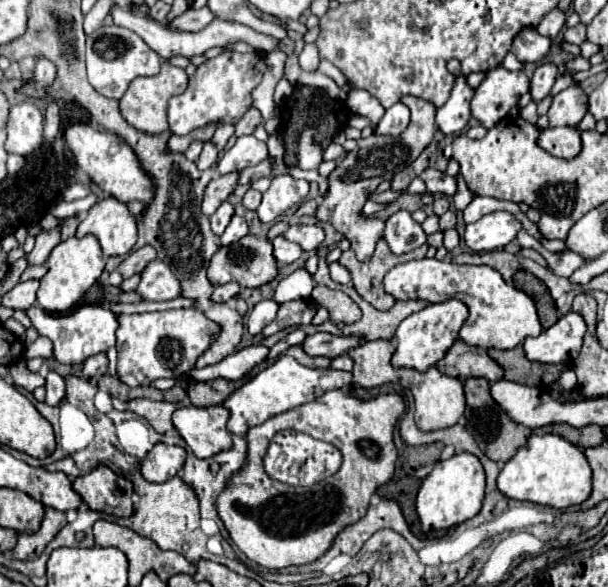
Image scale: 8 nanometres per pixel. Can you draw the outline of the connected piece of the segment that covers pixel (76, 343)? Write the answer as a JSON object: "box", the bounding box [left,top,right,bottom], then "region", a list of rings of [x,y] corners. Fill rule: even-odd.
{"box":[27,305,119,365],"region":[[[81,305],[71,313],[45,313],[41,307],[29,307],[27,317],[31,319],[31,325],[37,329],[39,335],[45,335],[53,341],[55,349],[55,359],[63,365],[77,365],[83,363],[85,359],[103,353],[115,345],[115,331],[119,327],[117,317],[101,307],[101,305]]]}

